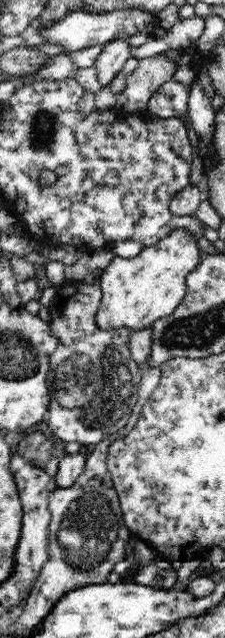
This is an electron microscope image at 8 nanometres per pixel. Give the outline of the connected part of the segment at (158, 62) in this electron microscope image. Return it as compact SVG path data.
M161 53L140 59L137 69L127 77L123 93L117 95L115 108L125 112L147 110L149 99L161 85L171 81L175 71L175 61Z

